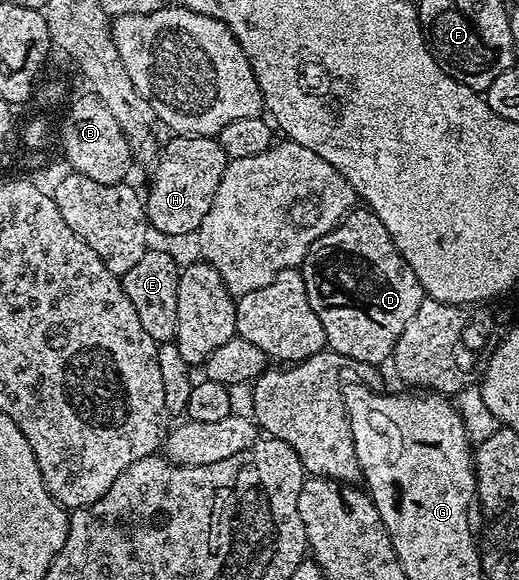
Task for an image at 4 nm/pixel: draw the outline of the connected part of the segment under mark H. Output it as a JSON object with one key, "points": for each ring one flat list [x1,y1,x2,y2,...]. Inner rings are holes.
{"points":[[172,136,169,142,163,143,162,149,155,159,156,171,152,174,152,183,146,190,146,213,149,227,160,234,169,234,172,238,180,238,183,234,195,235,200,229,202,220,206,220,206,212,210,212,210,204,214,204,214,196,218,192,218,184,226,172,230,161,228,153,220,147,219,141,212,136]]}

